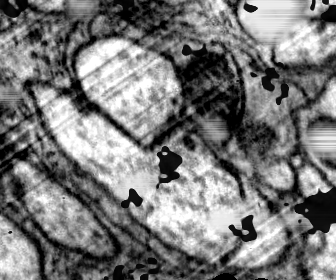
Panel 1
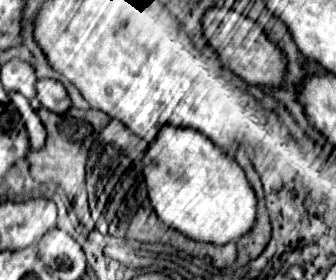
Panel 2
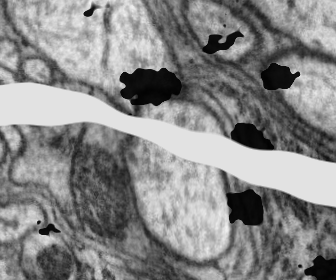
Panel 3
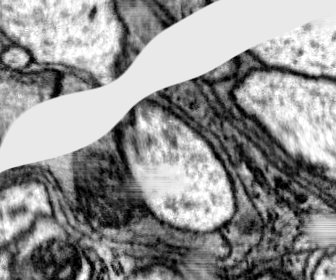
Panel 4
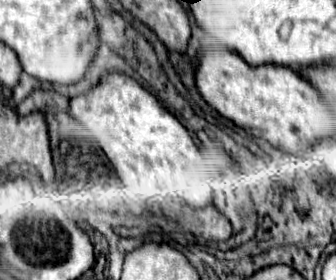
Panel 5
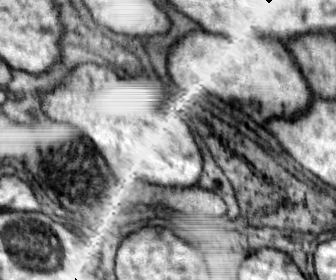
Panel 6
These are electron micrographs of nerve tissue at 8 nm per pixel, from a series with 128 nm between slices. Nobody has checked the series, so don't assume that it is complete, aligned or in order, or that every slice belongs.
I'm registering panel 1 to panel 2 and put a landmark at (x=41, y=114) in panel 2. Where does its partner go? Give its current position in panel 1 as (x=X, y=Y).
(x=301, y=156)

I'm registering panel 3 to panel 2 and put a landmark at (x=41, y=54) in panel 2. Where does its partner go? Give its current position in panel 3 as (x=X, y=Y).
(x=36, y=38)

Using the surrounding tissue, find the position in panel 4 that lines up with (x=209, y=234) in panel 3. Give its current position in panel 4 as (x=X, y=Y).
(x=221, y=219)

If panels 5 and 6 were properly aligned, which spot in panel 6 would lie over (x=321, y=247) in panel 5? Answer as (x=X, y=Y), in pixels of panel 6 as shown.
(x=314, y=237)

